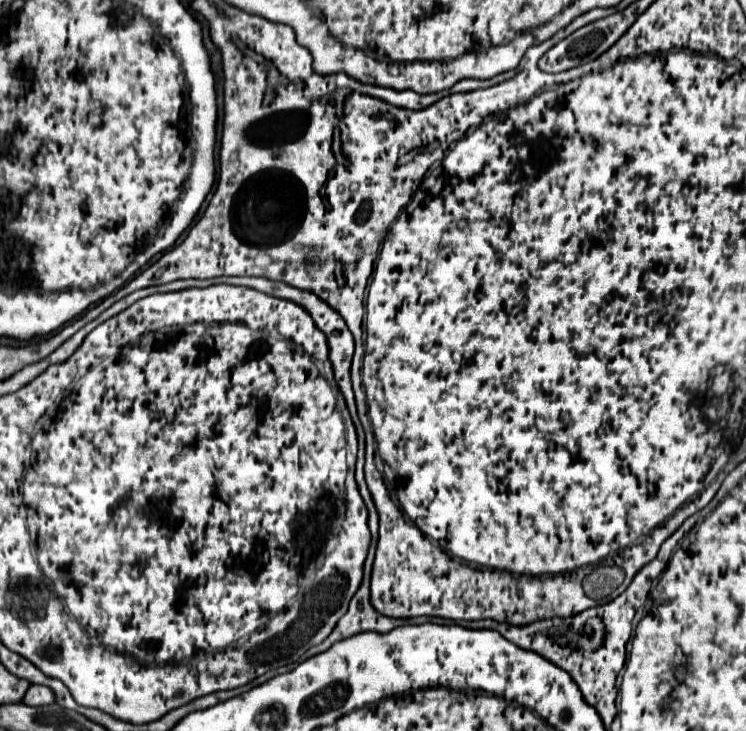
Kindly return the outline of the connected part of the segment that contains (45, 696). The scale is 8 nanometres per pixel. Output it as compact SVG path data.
M31 686L27 690L27 696L23 698L23 702L29 704L29 706L45 706L45 704L55 702L55 694L47 686Z

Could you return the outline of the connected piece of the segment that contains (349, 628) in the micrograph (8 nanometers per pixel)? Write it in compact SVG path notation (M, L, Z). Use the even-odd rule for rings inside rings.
M369 548L367 560L365 560L365 574L363 574L363 582L359 586L359 590L355 592L355 596L349 602L349 610L347 614L337 622L337 626L333 628L333 632L317 646L313 646L313 654L319 654L323 650L327 650L329 646L333 646L335 642L349 638L353 634L365 632L365 630L373 630L373 632L389 632L401 624L405 624L403 620L395 620L395 618L387 618L387 616L379 616L379 612L375 612L375 608L371 608L369 602L369 576L371 576L371 564L373 564L373 556L375 556L375 548Z

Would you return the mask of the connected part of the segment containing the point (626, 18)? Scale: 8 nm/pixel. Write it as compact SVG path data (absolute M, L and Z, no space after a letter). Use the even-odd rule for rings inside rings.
M631 4L629 8L625 8L623 12L617 12L613 16L607 16L603 20L597 20L597 22L591 22L579 30L575 30L571 36L563 38L559 44L555 44L549 52L543 54L543 58L539 60L539 68L543 72L549 72L549 74L555 74L555 72L563 72L563 70L569 70L569 68L575 68L575 66L581 66L581 64L587 64L595 58L599 58L603 52L607 52L625 32L627 28L637 20L637 12L635 12L635 4Z

